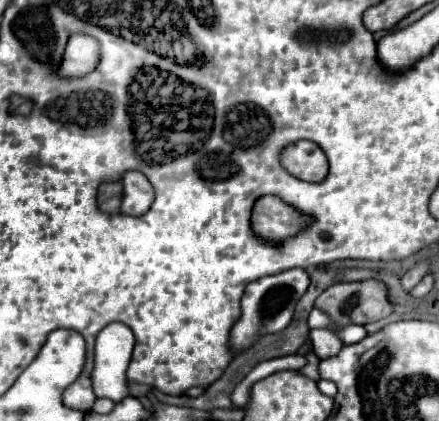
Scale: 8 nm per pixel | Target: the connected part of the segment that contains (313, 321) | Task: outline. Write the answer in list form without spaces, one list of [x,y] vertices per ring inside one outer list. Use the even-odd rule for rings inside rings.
[[[313,308],[313,310],[311,310],[309,320],[307,320],[309,330],[313,330],[313,328],[325,328],[325,326],[329,326],[329,322],[331,322],[331,320],[329,320],[323,312],[319,312],[317,308]]]

